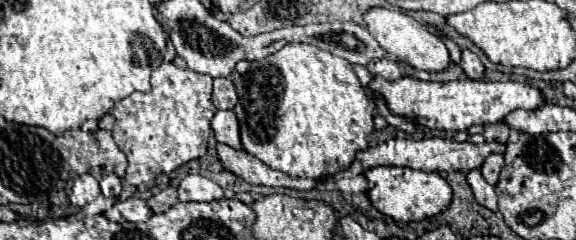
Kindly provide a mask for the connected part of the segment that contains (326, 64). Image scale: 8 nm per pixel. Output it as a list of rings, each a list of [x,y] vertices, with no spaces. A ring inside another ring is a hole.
[[[286,43],[278,53],[252,61],[244,75],[244,85],[246,93],[234,109],[240,121],[242,147],[272,169],[292,177],[320,179],[322,175],[334,175],[346,169],[354,161],[356,151],[366,149],[370,143],[376,107],[354,75],[352,65],[346,59],[330,55],[330,51],[308,43]]]

